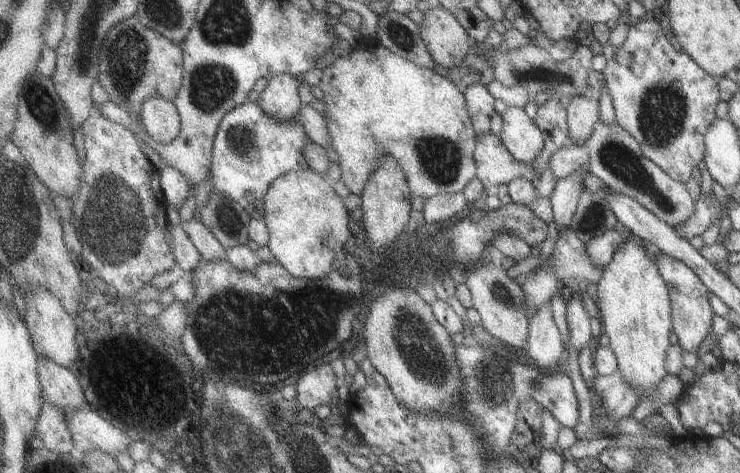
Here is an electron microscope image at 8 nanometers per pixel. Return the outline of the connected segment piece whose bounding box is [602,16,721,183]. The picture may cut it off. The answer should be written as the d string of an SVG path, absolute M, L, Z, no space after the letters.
M651 16L631 22L624 43L616 48L602 74L612 99L615 120L638 142L640 155L657 164L675 181L686 183L690 180L692 170L705 155L705 132L717 118L715 108L721 101L718 88L721 78L702 70L688 53L675 50L660 23Z

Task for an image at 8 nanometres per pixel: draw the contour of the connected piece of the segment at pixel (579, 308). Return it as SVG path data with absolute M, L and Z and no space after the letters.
M574 293L568 302L565 317L570 331L570 344L578 352L586 345L595 342L590 333L590 316L586 312L579 293Z

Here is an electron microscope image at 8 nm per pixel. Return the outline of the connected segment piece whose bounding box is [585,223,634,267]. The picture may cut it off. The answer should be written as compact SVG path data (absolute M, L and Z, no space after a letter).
M618 223L612 230L605 232L602 236L589 240L585 244L586 252L594 261L594 264L605 267L612 260L618 247L630 236L634 235L626 227Z

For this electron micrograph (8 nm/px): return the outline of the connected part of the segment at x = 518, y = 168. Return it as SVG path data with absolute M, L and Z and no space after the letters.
M492 132L477 135L477 144L473 152L477 163L476 178L482 181L484 186L507 185L511 180L523 178L530 182L536 181L539 176L532 165L516 160L503 146L501 138Z

